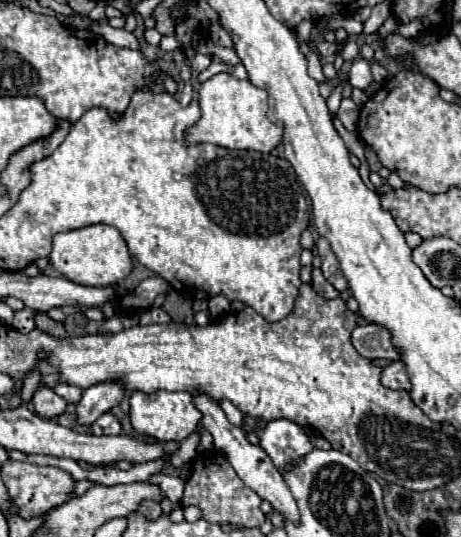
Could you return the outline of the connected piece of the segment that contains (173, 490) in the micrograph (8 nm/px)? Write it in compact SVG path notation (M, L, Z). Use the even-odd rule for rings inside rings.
M157 473L149 479L151 483L159 483L159 487L163 487L163 493L169 501L179 503L183 497L183 489L185 489L185 481L181 477L173 477L173 475L165 475L165 473Z

